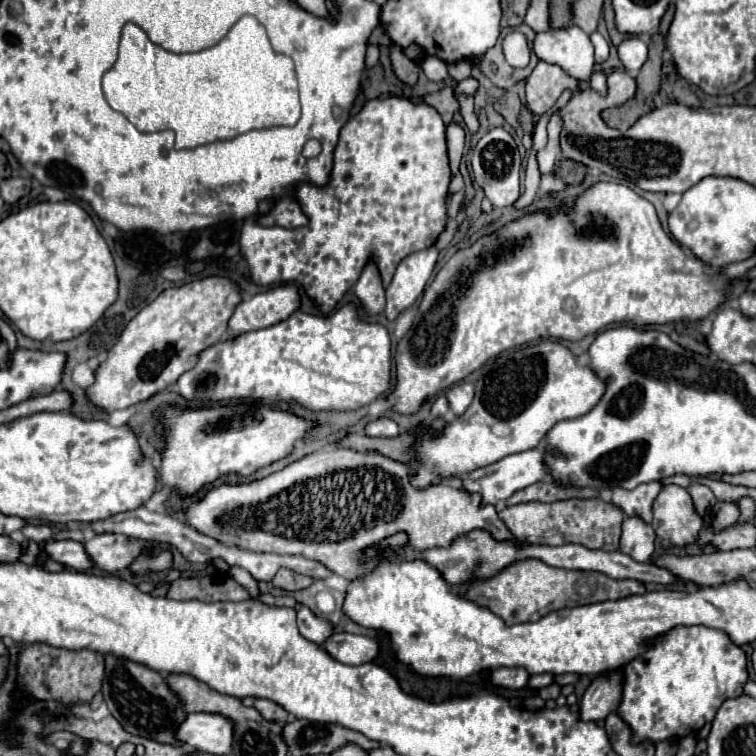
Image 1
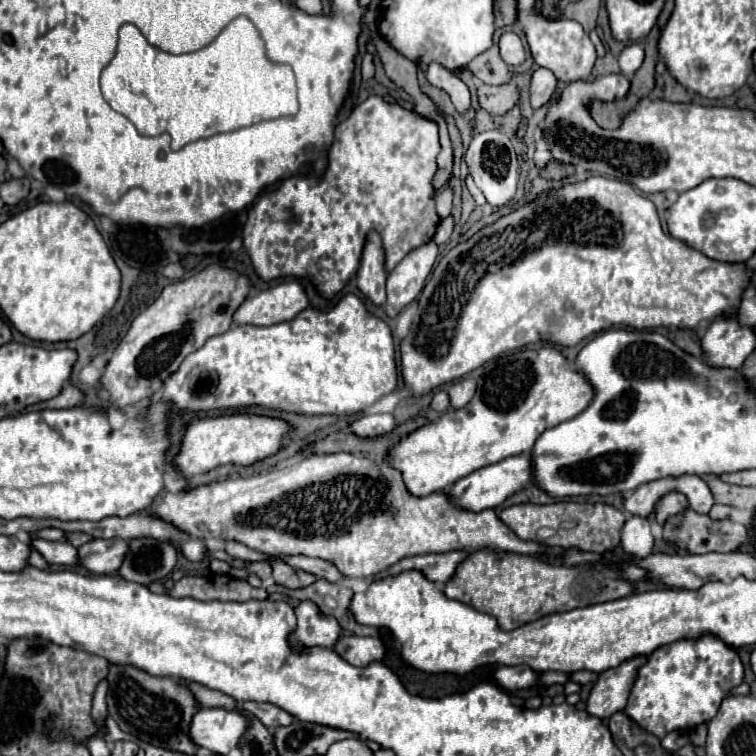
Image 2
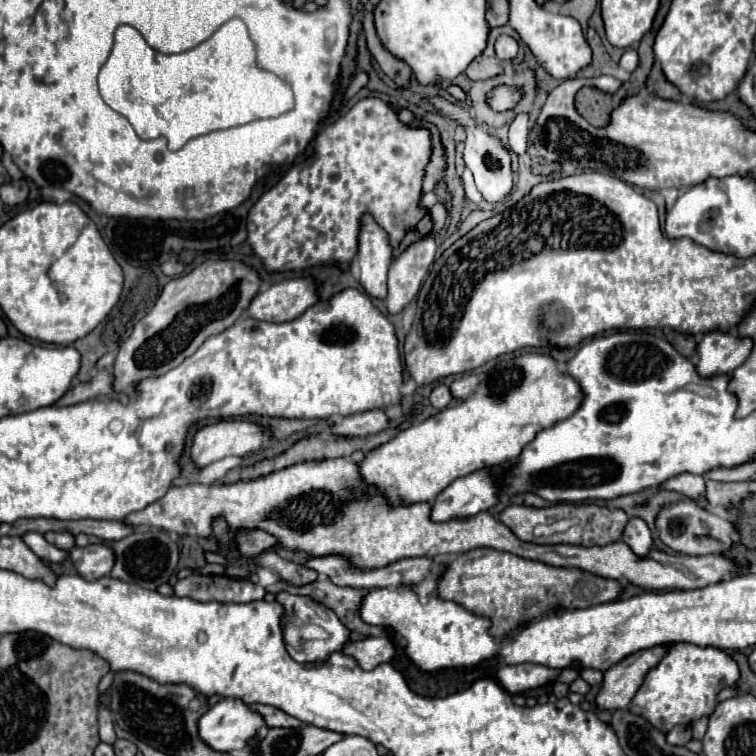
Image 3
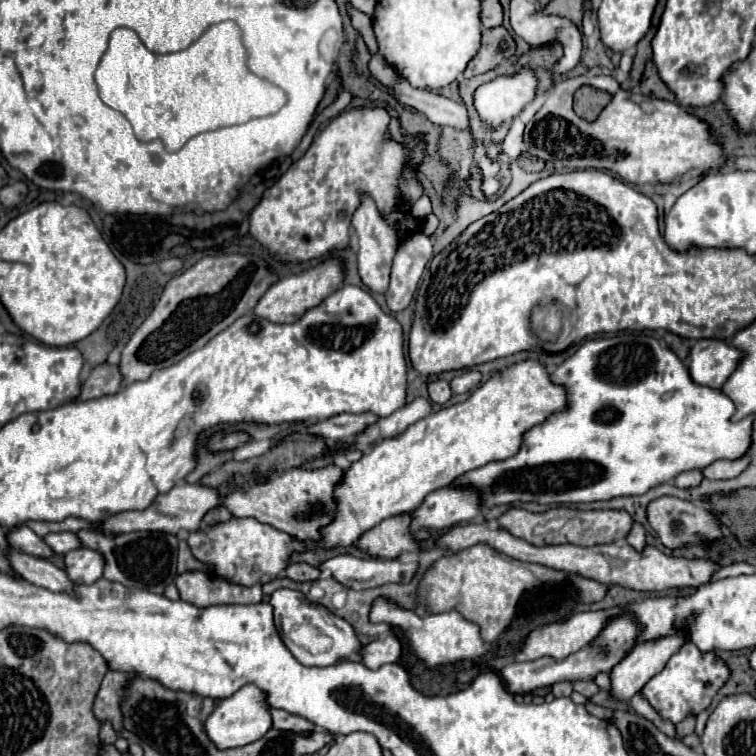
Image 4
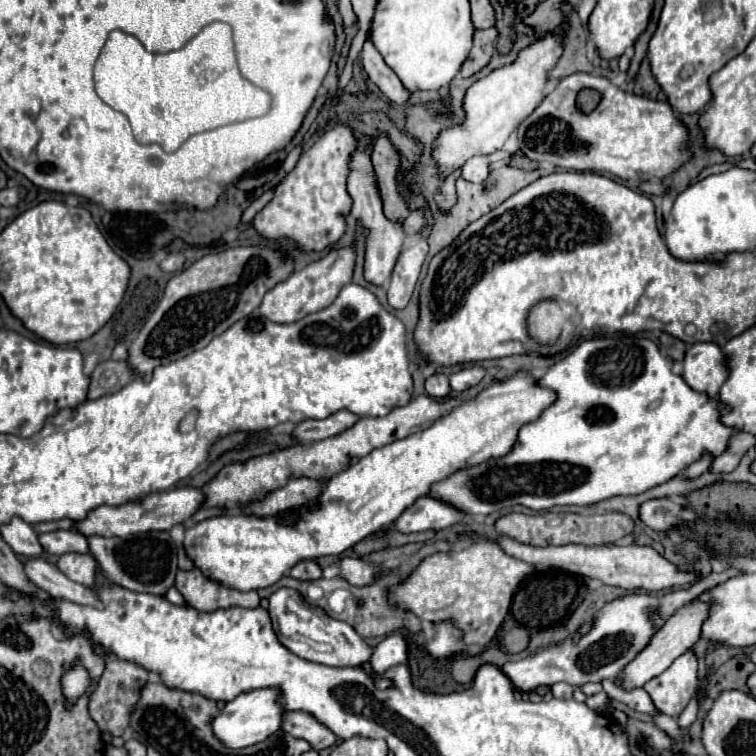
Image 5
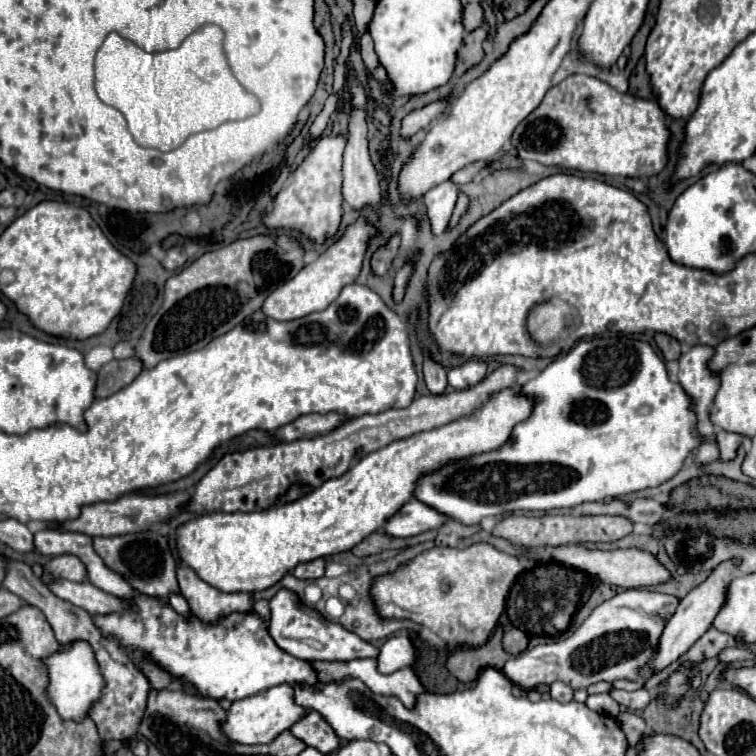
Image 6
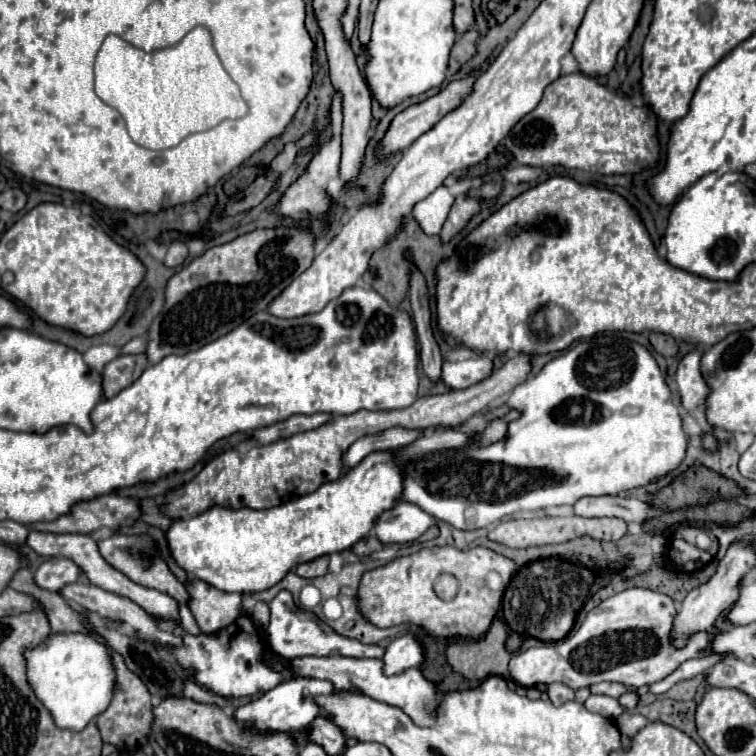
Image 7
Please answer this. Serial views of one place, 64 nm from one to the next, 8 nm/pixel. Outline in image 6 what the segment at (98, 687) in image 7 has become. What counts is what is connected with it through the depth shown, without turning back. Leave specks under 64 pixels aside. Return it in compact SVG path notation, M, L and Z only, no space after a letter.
M72 640L70 644L62 644L62 648L58 648L56 652L52 652L50 656L42 658L46 674L48 674L48 700L54 704L54 708L58 710L62 720L72 720L72 722L82 722L92 706L96 702L100 702L102 698L102 690L104 690L104 676L100 672L100 664L96 660L96 654L92 650L92 646L86 640Z

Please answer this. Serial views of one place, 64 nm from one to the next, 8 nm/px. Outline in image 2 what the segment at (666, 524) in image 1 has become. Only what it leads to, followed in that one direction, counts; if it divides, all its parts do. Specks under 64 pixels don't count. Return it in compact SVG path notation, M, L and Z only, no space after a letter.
M668 492L666 496L662 496L658 502L658 510L656 510L658 524L664 524L664 520L668 516L672 516L672 512L680 512L680 508L684 508L684 504L688 504L688 500L680 492Z

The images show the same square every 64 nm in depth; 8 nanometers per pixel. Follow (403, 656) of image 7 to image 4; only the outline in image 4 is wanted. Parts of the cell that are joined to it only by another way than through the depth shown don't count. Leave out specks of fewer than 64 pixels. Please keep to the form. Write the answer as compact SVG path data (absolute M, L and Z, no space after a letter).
M388 634L384 638L378 638L362 648L362 662L370 670L378 670L384 664L398 662L402 656L402 644L396 634Z

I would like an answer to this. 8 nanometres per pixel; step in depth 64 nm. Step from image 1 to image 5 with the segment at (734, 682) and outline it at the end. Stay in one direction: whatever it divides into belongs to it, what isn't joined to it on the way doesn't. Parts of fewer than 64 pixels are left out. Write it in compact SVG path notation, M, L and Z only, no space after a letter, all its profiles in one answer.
M692 650L674 660L674 664L660 676L646 682L642 688L650 694L654 706L668 716L680 716L688 700L696 694L696 686L704 686L704 680L698 680L698 660Z

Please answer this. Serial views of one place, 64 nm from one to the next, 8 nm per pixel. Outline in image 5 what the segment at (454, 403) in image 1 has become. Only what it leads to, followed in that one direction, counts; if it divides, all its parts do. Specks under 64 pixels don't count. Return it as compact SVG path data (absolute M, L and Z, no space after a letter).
M476 364L474 366L466 366L460 372L454 372L450 376L450 388L454 392L464 392L470 386L476 386L484 378L484 374L486 374L486 370L482 366L476 366Z

